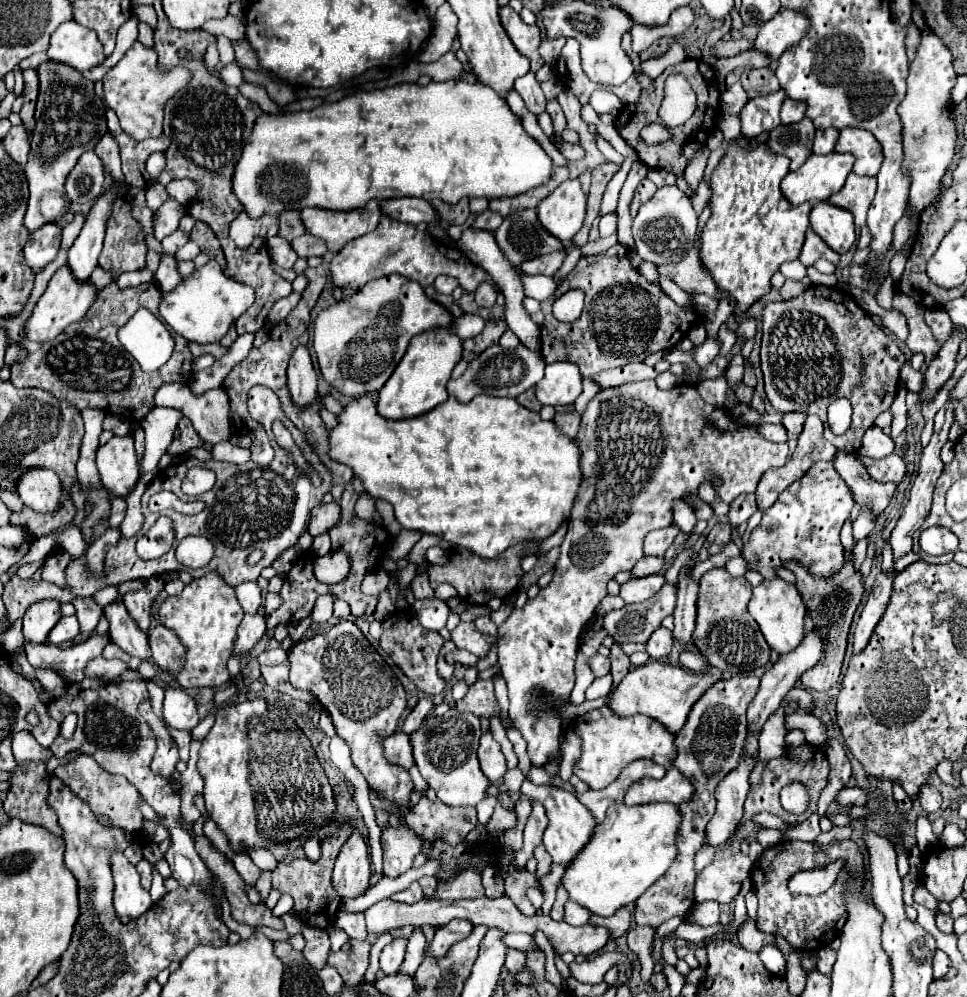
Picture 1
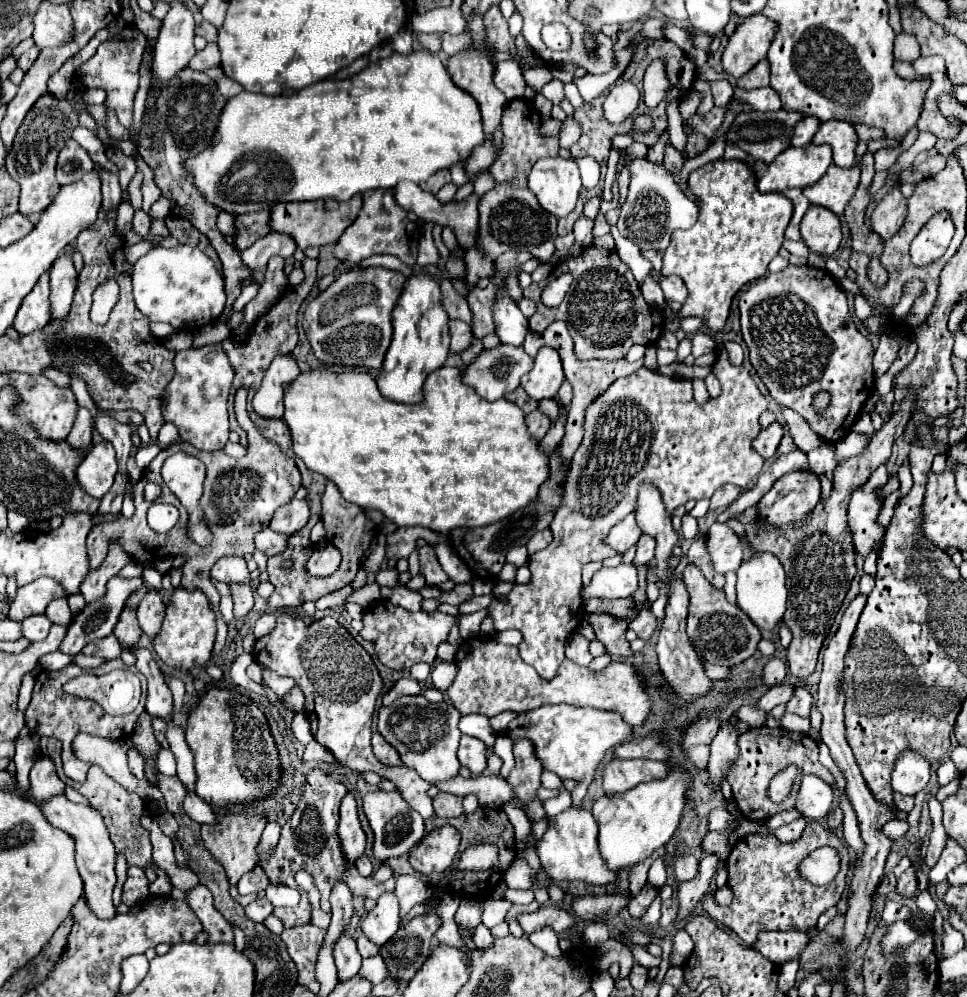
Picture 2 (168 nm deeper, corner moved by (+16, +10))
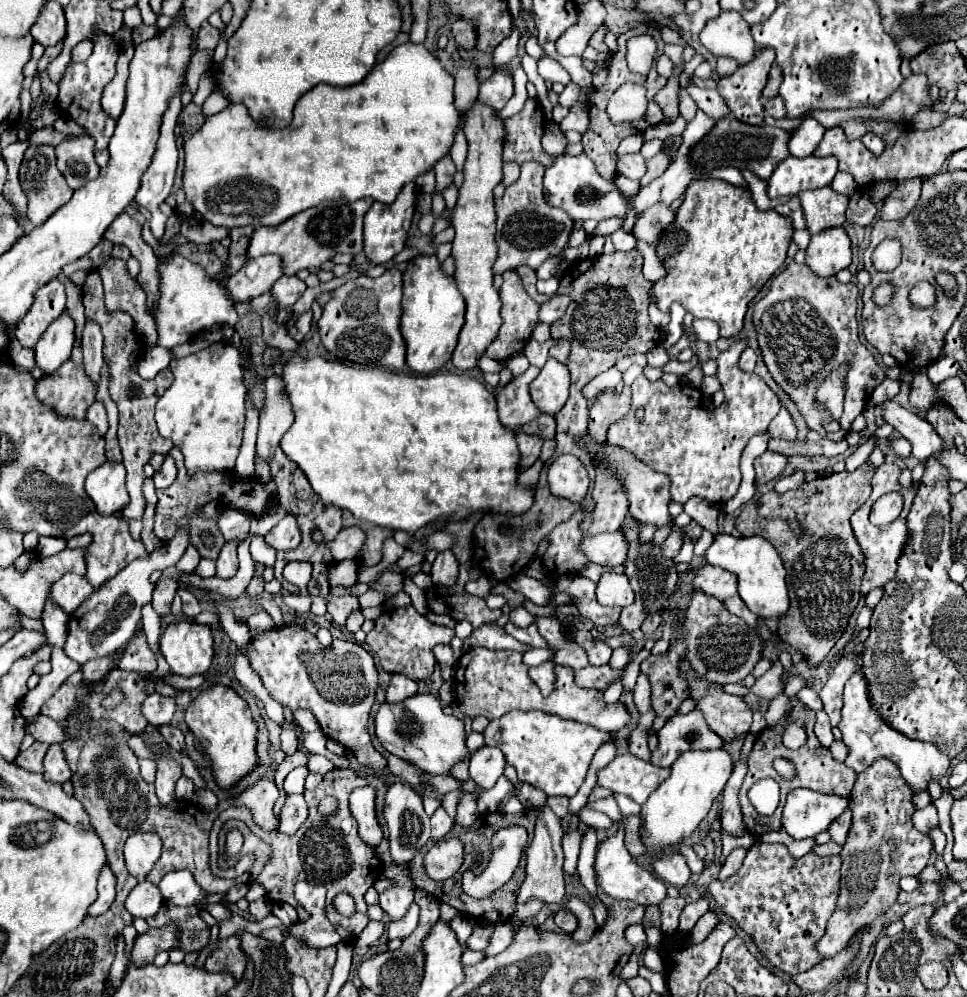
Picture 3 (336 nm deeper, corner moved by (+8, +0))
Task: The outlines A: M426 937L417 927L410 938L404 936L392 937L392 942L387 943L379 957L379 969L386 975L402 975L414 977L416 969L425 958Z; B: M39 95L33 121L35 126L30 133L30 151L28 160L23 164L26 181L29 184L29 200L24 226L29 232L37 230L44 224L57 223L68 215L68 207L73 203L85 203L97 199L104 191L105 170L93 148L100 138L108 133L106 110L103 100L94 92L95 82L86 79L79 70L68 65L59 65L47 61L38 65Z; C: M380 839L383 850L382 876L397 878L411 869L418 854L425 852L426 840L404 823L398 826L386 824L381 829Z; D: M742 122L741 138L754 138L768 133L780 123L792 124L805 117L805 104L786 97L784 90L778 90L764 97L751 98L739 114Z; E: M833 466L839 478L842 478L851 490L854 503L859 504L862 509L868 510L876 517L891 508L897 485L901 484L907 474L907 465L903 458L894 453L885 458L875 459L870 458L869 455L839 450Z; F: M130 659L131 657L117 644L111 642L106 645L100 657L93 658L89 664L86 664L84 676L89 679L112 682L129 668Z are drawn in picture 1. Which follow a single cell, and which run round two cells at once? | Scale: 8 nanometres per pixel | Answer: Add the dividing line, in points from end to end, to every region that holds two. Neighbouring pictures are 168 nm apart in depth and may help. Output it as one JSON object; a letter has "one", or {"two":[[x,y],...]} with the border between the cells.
{"A":{"two":[[409,939],[406,943],[404,956],[397,970],[398,972]]},"B":{"two":[[92,149],[87,149],[78,158],[67,175],[64,188],[67,197],[71,201]]},"C":"one","D":{"two":[[786,97],[780,104],[778,115],[781,122]]},"E":{"two":[[854,454],[853,456],[874,479],[882,482],[892,481],[896,485]]},"F":{"two":[[100,655],[107,659],[117,658],[127,663]]}}

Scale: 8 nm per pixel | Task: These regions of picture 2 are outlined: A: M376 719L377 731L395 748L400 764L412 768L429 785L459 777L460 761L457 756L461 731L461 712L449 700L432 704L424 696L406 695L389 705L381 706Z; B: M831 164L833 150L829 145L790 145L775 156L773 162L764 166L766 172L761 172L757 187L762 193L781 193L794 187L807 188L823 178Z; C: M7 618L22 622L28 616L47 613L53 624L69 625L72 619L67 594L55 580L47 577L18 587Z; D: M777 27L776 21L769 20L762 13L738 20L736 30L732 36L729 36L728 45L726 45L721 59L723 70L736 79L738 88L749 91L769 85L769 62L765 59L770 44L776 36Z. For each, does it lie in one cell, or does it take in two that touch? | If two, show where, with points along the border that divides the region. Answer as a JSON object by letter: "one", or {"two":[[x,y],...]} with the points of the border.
{"A":"one","B":"one","C":{"two":[[66,597],[53,599],[45,607],[45,612]]},"D":{"two":[[764,60],[761,59],[736,79]]}}

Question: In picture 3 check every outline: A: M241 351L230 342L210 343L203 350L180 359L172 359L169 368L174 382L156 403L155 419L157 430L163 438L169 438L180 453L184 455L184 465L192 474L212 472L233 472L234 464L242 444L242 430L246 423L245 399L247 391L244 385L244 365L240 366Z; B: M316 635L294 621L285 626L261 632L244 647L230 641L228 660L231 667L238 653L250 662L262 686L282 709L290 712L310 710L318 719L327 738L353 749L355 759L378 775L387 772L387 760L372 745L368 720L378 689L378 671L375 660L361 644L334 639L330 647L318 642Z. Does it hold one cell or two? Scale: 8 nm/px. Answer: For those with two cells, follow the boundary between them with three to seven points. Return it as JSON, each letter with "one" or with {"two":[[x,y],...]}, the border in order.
{"A":"one","B":"one"}

